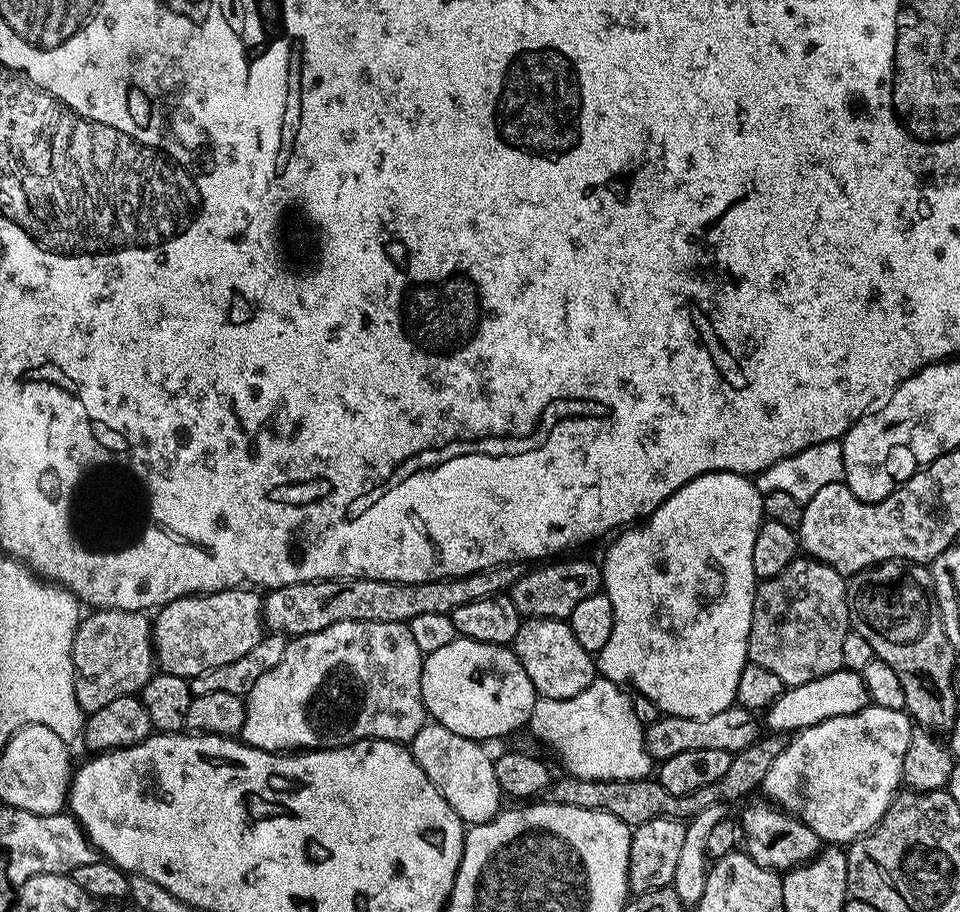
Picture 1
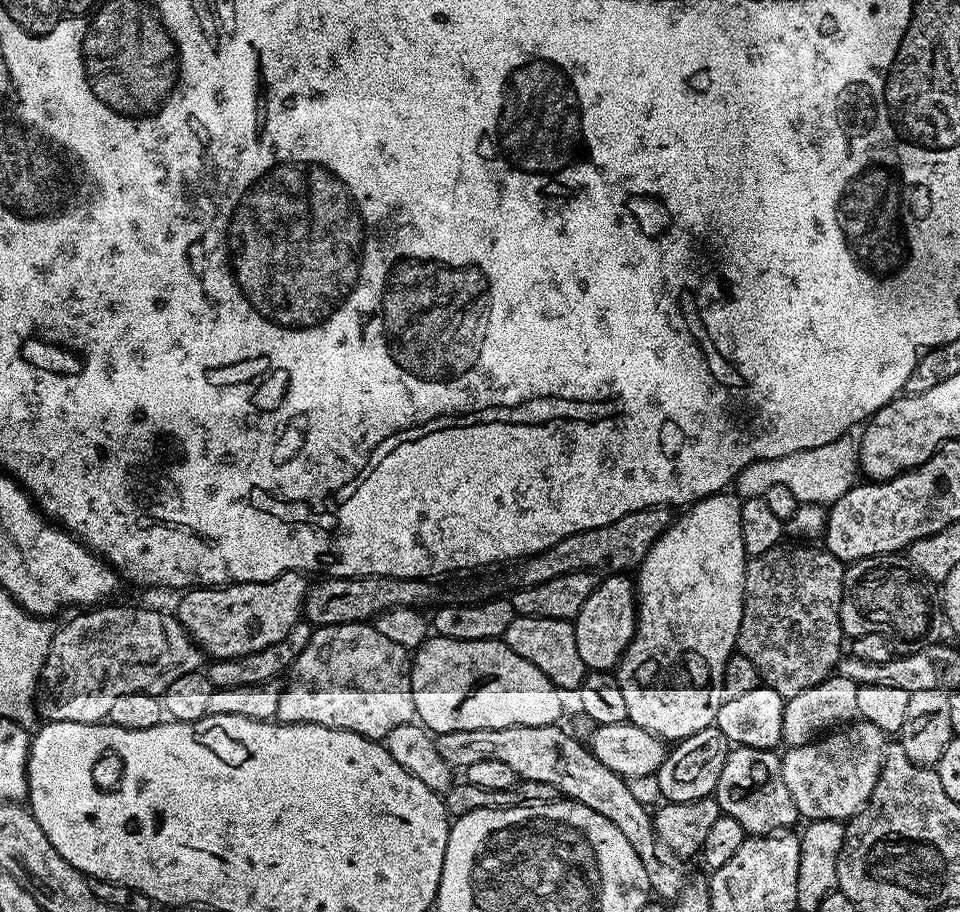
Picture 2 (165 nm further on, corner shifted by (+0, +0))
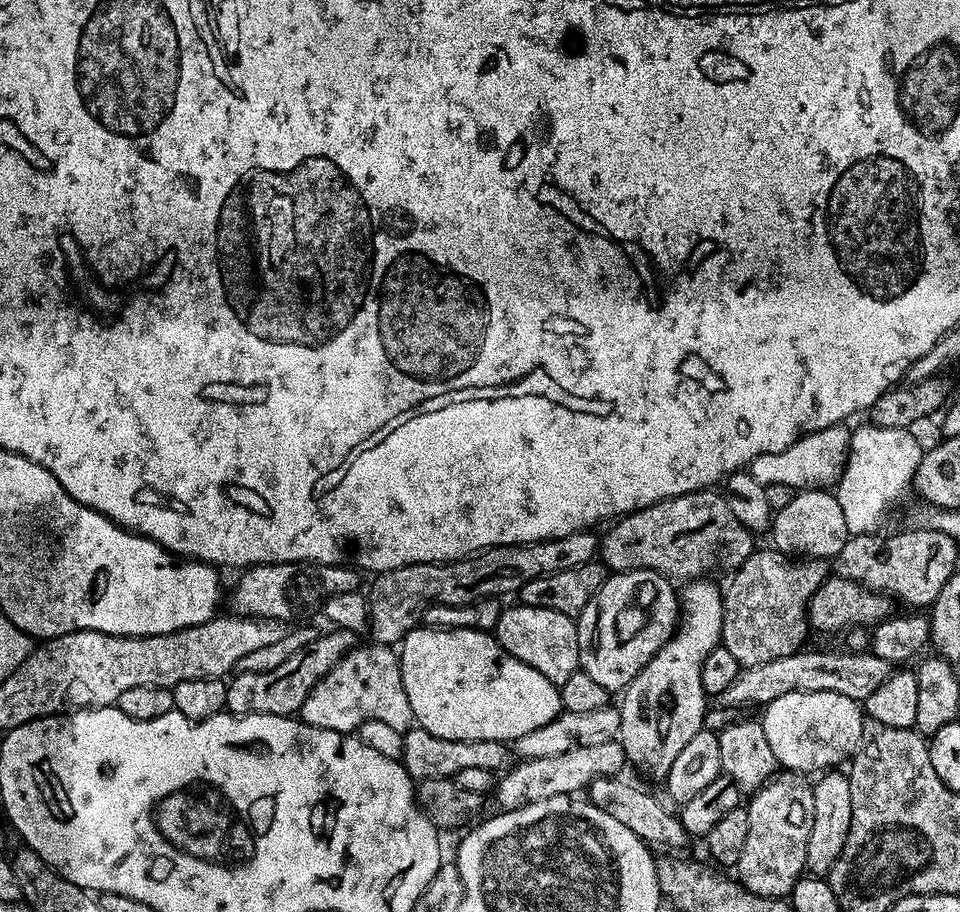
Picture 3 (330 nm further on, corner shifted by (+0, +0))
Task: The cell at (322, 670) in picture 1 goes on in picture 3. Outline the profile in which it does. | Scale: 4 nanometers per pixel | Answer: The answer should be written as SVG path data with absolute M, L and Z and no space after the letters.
M357 643L310 690L306 702L302 702L299 719L322 730L355 733L366 722L386 722L401 734L413 727L410 698L406 698L406 686L402 686L400 658L395 647L387 644Z

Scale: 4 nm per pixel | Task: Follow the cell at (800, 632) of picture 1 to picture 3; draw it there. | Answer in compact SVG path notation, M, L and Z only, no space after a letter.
M772 546L761 550L753 550L750 558L742 562L742 566L731 573L732 580L723 589L724 617L722 618L722 647L730 650L734 658L743 668L758 666L775 658L786 658L790 654L801 651L805 647L804 639L810 633L808 622L808 603L810 598L826 582L830 575L830 564L827 559L793 558Z

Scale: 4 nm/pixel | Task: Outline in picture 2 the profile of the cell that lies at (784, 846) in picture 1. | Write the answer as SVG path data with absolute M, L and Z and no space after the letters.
M733 747L726 758L726 766L722 766L714 795L721 813L735 818L748 836L771 836L792 830L797 827L796 820L801 819L782 778L781 753L771 748Z

